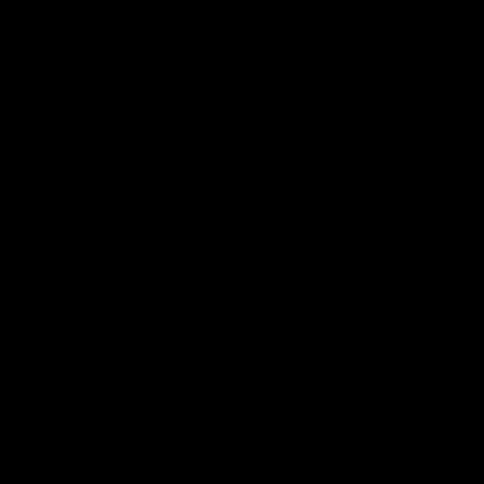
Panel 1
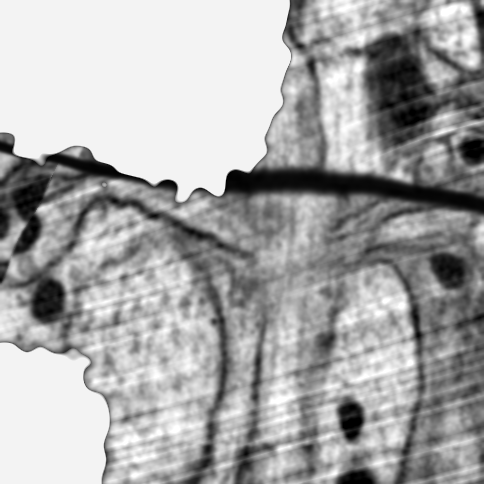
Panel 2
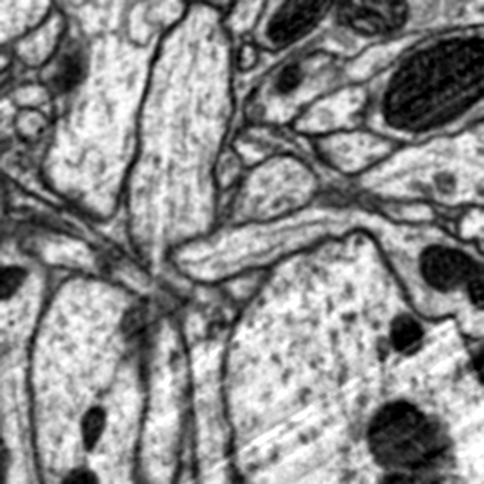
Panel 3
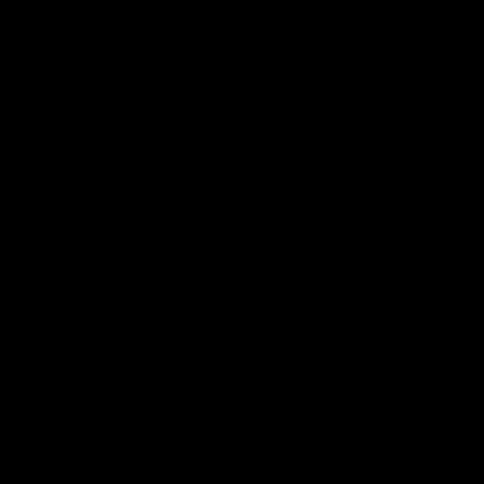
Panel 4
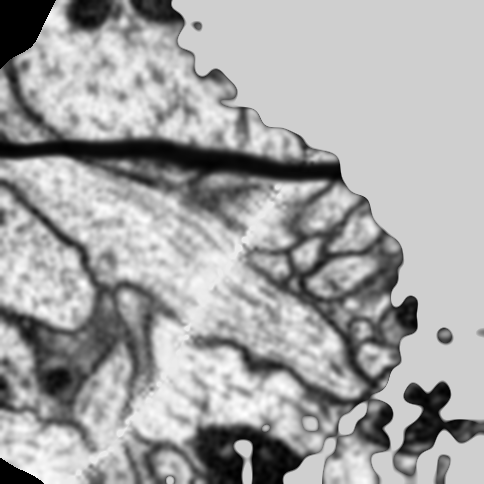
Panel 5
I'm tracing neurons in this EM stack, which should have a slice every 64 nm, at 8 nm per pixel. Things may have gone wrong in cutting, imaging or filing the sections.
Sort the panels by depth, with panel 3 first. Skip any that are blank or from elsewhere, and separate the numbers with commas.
3, 2, 5

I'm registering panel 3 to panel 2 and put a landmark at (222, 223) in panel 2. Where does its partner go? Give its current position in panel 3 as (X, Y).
(238, 258)

